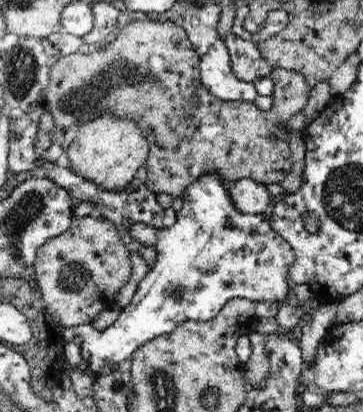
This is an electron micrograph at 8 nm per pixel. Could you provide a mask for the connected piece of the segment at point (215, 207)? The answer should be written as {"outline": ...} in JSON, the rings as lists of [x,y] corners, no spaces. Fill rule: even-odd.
{"outline":[[[206,173],[185,190],[182,209],[178,211],[176,222],[172,227],[158,229],[145,223],[134,223],[130,232],[137,243],[156,249],[158,254],[156,263],[144,279],[139,281],[131,302],[122,309],[118,320],[112,325],[101,331],[91,324],[64,329],[65,339],[72,339],[75,335],[82,336],[82,343],[79,345],[81,362],[76,366],[66,363],[65,373],[79,369],[86,375],[97,376],[100,367],[110,363],[119,365],[148,341],[170,333],[184,321],[212,320],[225,307],[227,301],[234,298],[242,298],[254,303],[271,301],[278,304],[278,307],[292,303],[293,285],[289,281],[290,272],[288,272],[296,261],[292,247],[274,231],[271,215],[268,212],[258,215],[238,212],[233,205],[227,184],[220,174]]]}

